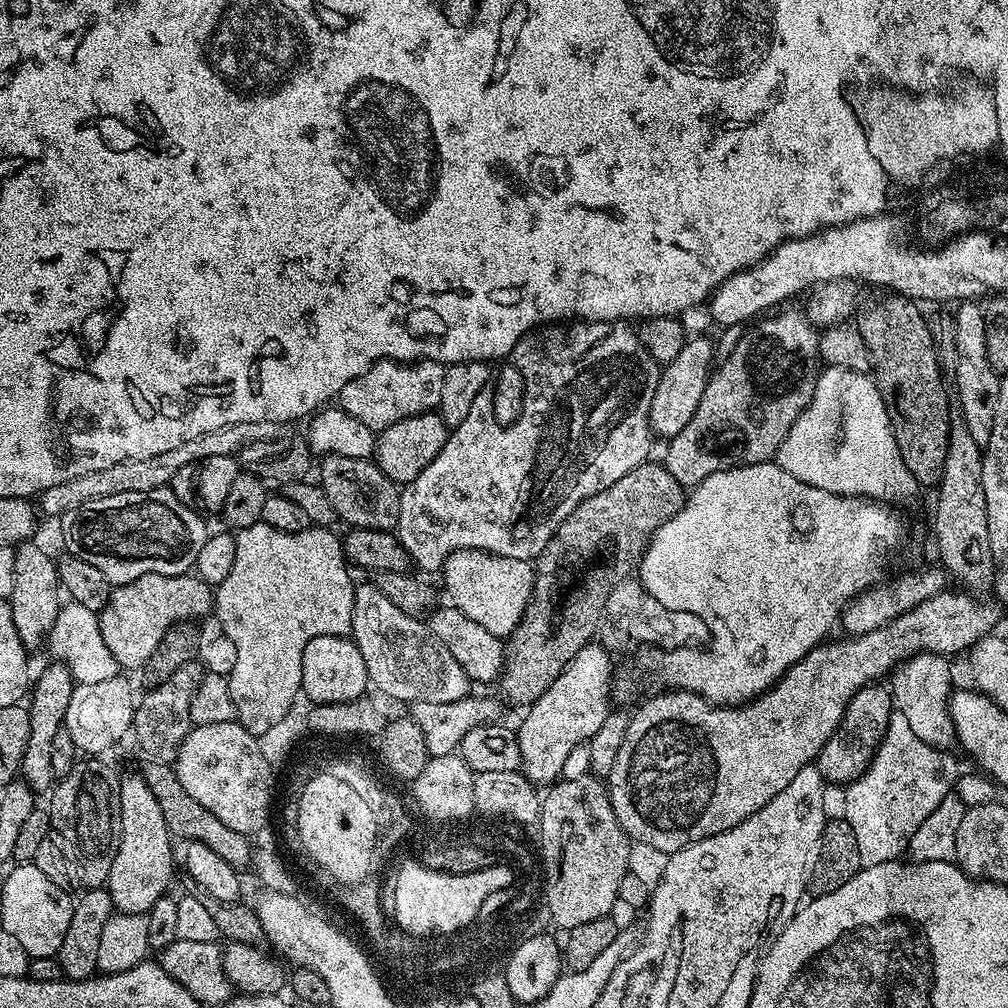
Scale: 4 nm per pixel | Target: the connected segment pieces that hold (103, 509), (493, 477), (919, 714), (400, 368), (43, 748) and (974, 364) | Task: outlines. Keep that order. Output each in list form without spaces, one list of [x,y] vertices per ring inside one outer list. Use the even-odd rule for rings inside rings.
[[[171,487],[114,494],[111,498],[94,498],[94,502],[82,502],[82,506],[65,512],[62,517],[64,544],[71,555],[82,558],[82,562],[91,562],[95,568],[102,570],[112,586],[134,582],[134,578],[142,578],[142,574],[182,576],[195,569],[198,550],[202,550],[208,541],[210,528],[204,525],[204,520],[201,513],[190,510],[190,506],[182,506]]]
[[[589,320],[587,322],[572,322],[567,326],[540,326],[530,331],[514,346],[514,350],[503,361],[505,366],[514,366],[514,372],[524,374],[528,380],[528,388],[496,388],[489,386],[483,388],[474,398],[474,406],[470,406],[470,414],[466,414],[459,426],[451,429],[448,440],[438,450],[434,462],[418,474],[409,484],[400,488],[400,501],[398,502],[398,522],[395,533],[406,554],[411,558],[413,565],[421,573],[439,573],[443,569],[445,559],[451,552],[457,552],[463,548],[473,548],[489,552],[502,558],[518,558],[519,560],[535,561],[542,554],[546,542],[558,530],[560,523],[569,516],[579,504],[586,498],[606,490],[606,486],[614,486],[618,478],[630,474],[639,464],[649,459],[648,451],[652,448],[654,437],[652,428],[648,425],[650,414],[650,398],[654,398],[654,386],[658,386],[661,374],[661,365],[642,346],[639,335],[632,332],[623,320]]]
[[[922,652],[904,660],[890,676],[890,691],[893,705],[905,715],[906,722],[918,738],[935,748],[949,749],[955,743],[953,720],[948,712],[948,703],[954,690],[951,661],[932,652]]]
[[[378,360],[366,374],[346,382],[338,397],[338,407],[350,418],[358,418],[367,428],[379,434],[384,429],[402,422],[414,414],[435,412],[442,402],[442,378],[445,365],[436,360],[401,362],[398,360]]]
[[[52,662],[52,665],[41,674],[35,677],[30,688],[30,700],[32,704],[27,705],[30,714],[30,738],[26,742],[26,750],[22,754],[19,775],[31,786],[32,791],[37,794],[47,793],[53,787],[57,779],[54,774],[53,754],[54,734],[58,734],[60,727],[63,727],[66,718],[66,706],[70,706],[70,694],[75,690],[77,683],[72,679],[70,670],[59,662]]]
[[[960,302],[955,305],[954,315],[954,346],[956,347],[956,392],[954,388],[954,400],[960,403],[959,419],[970,430],[970,438],[981,446],[990,442],[990,430],[994,430],[994,410],[998,410],[998,390],[1000,389],[1001,373],[990,366],[990,358],[986,358],[986,322],[984,321],[984,309],[976,302]]]

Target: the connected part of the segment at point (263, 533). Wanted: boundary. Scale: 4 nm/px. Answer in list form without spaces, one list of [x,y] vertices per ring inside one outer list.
[[[263,522],[254,526],[246,526],[235,533],[236,545],[234,546],[234,566],[230,569],[230,574],[220,584],[214,588],[214,617],[220,623],[219,631],[234,642],[234,650],[238,650],[238,658],[234,661],[234,670],[228,677],[230,686],[230,696],[234,698],[236,706],[236,720],[243,726],[251,736],[259,738],[269,730],[270,726],[275,726],[282,720],[283,716],[290,710],[290,706],[296,698],[301,695],[302,689],[302,654],[306,650],[306,642],[310,642],[319,636],[348,636],[352,630],[352,611],[354,610],[354,594],[357,585],[352,584],[350,565],[344,559],[344,549],[339,535],[335,536],[332,530],[324,526],[313,526],[295,532],[286,534],[282,530],[274,530],[274,526]]]

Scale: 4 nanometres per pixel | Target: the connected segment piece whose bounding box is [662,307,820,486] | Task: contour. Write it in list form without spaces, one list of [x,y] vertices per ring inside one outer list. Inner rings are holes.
[[[787,308],[757,319],[747,329],[749,332],[729,350],[728,357],[715,365],[702,394],[702,402],[698,402],[698,410],[694,410],[694,418],[686,422],[686,427],[676,437],[667,441],[668,453],[662,457],[662,463],[680,484],[695,486],[710,474],[727,468],[771,461],[778,446],[782,446],[790,426],[794,426],[798,414],[810,402],[818,375],[820,332],[803,311]]]

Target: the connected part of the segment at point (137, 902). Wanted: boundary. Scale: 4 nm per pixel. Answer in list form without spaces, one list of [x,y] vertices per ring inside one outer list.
[[[136,774],[136,776],[128,777],[125,775],[121,779],[120,790],[121,838],[118,842],[117,853],[114,854],[113,865],[110,866],[106,887],[116,912],[143,915],[152,911],[157,900],[165,899],[167,892],[164,891],[172,884],[172,843],[174,843],[174,837],[168,830],[168,823],[162,814],[162,806],[158,806],[158,798],[154,798],[154,790],[150,790],[143,775]]]

